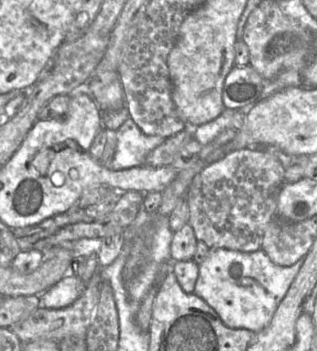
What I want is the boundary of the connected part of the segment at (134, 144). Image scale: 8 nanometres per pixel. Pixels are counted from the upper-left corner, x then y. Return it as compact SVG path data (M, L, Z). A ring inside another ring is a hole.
M127 119L116 131L117 146L112 170L122 170L144 165L147 155L166 139L144 134L136 123Z

